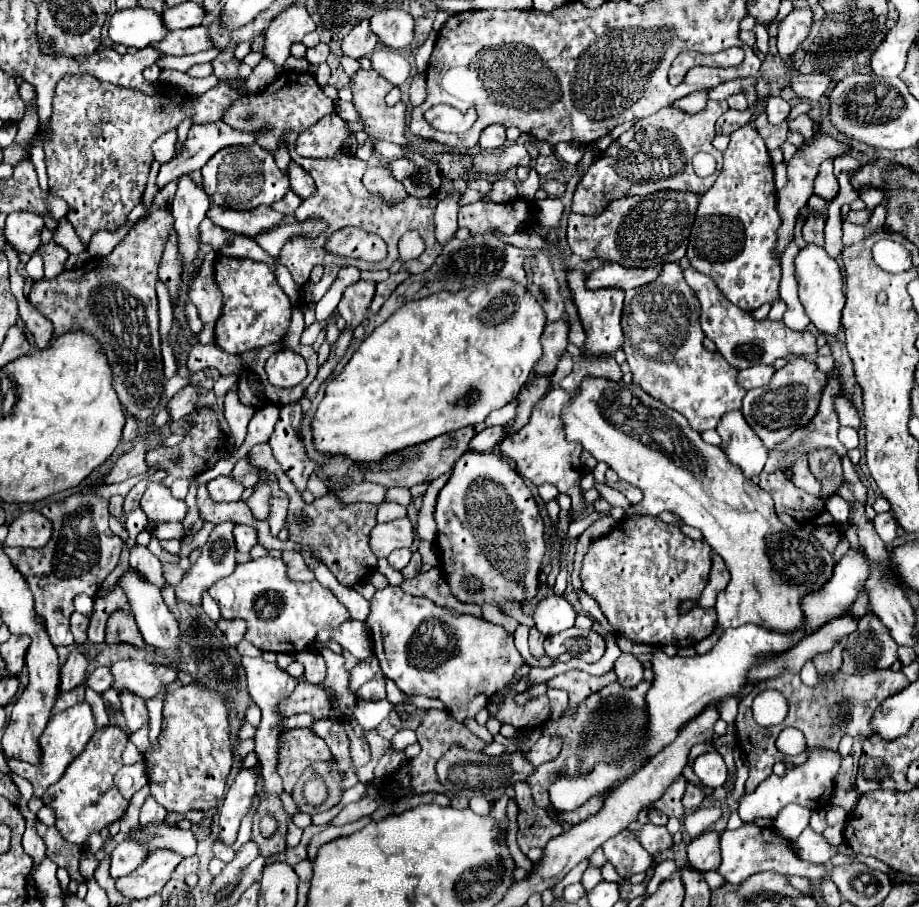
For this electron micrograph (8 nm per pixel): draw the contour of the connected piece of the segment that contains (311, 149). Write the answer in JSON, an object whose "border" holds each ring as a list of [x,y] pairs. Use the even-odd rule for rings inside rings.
{"border":[[[328,114],[316,126],[300,132],[296,152],[308,158],[332,158],[348,136],[344,120],[338,114]]]}

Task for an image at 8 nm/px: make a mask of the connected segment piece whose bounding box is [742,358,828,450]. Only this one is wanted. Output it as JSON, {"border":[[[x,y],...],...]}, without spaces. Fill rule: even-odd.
{"border":[[[808,358],[790,360],[784,368],[774,372],[772,382],[768,382],[768,386],[750,390],[744,396],[742,414],[746,422],[754,428],[754,432],[760,436],[764,446],[768,450],[774,450],[774,446],[786,440],[794,430],[810,424],[810,420],[818,412],[818,404],[826,382],[828,382],[828,376],[818,370],[814,360],[808,360]]]}

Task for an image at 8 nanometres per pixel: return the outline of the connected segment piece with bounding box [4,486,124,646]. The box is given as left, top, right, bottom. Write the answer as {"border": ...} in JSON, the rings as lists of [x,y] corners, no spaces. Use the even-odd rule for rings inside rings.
{"border":[[[82,488],[62,500],[48,502],[42,510],[54,524],[50,542],[44,548],[4,548],[12,564],[24,574],[34,592],[36,612],[46,620],[46,628],[54,646],[70,646],[70,616],[74,612],[74,596],[78,592],[96,592],[98,578],[108,576],[120,558],[124,542],[108,528],[108,500],[98,498],[90,488]]]}

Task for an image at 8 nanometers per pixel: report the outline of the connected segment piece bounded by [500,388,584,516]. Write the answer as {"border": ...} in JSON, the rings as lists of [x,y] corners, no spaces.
{"border":[[[552,388],[548,394],[534,406],[530,422],[516,432],[514,436],[506,438],[500,444],[500,454],[508,460],[512,460],[516,466],[514,470],[530,480],[532,484],[540,486],[542,482],[554,484],[560,492],[566,492],[572,498],[572,508],[574,516],[580,516],[584,512],[584,502],[580,496],[580,474],[582,474],[582,464],[580,464],[580,452],[582,446],[578,442],[568,442],[564,436],[564,424],[562,424],[562,410],[566,404],[570,404],[572,396],[562,390],[562,388]]]}

